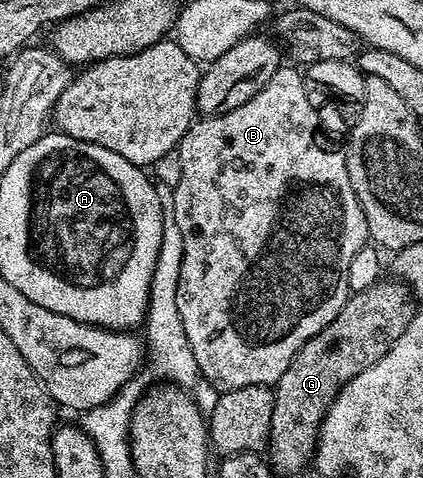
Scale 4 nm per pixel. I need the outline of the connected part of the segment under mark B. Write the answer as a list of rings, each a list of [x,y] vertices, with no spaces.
[[[277,68],[275,74],[271,74],[271,82],[267,82],[267,86],[263,86],[255,98],[243,102],[243,106],[235,106],[235,110],[219,112],[216,116],[194,119],[179,145],[183,175],[171,189],[171,211],[175,214],[179,234],[183,234],[183,266],[179,266],[179,290],[175,290],[175,306],[179,306],[179,318],[183,318],[183,330],[187,330],[187,342],[191,342],[198,373],[221,392],[235,390],[239,386],[276,386],[279,378],[283,378],[283,370],[291,366],[291,358],[295,358],[297,351],[308,340],[315,338],[323,326],[334,320],[339,310],[343,310],[351,295],[347,286],[347,266],[351,266],[351,258],[355,258],[355,254],[359,254],[359,250],[370,243],[367,218],[359,206],[359,198],[355,198],[355,190],[351,190],[344,151],[337,149],[336,152],[332,138],[325,136],[321,120],[309,101],[310,89],[306,77],[302,73],[300,76],[296,72],[298,69],[293,68]]]

